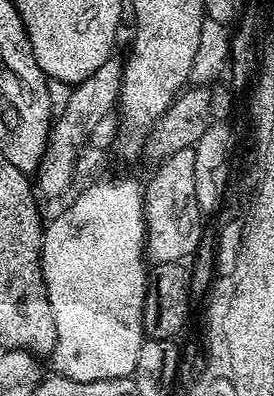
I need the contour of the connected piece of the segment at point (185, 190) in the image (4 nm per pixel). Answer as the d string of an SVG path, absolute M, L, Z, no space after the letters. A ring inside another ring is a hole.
M194 148L174 151L174 155L155 166L156 174L149 179L144 189L144 248L149 262L161 265L162 263L184 263L188 256L200 245L200 220L202 214L196 202L194 191Z

